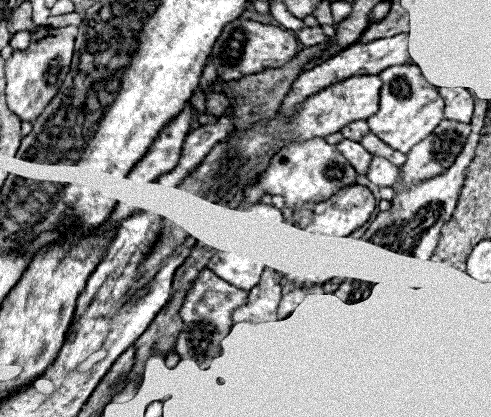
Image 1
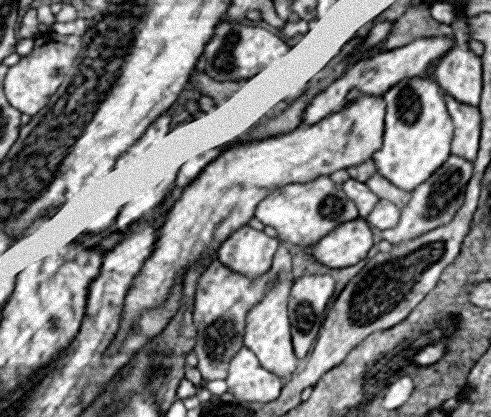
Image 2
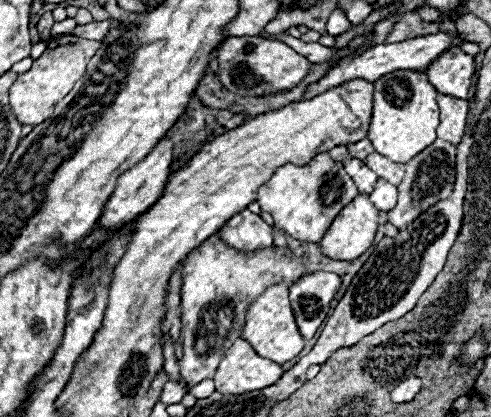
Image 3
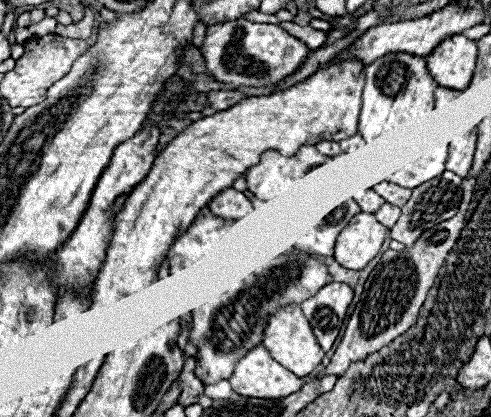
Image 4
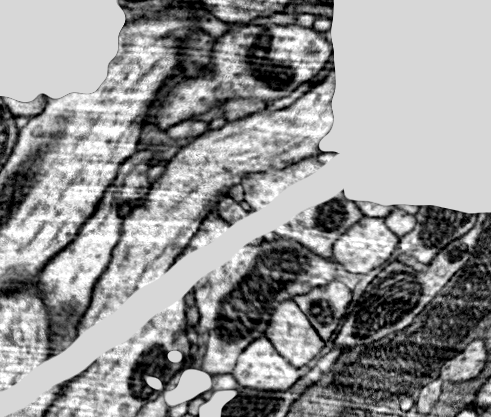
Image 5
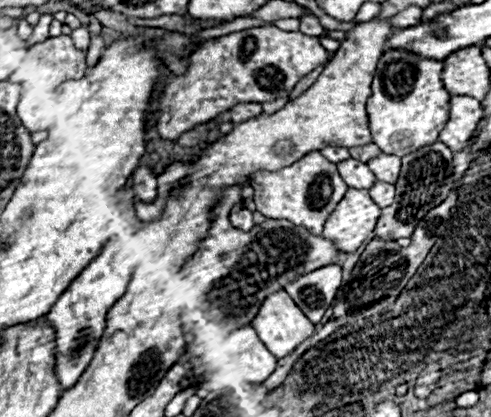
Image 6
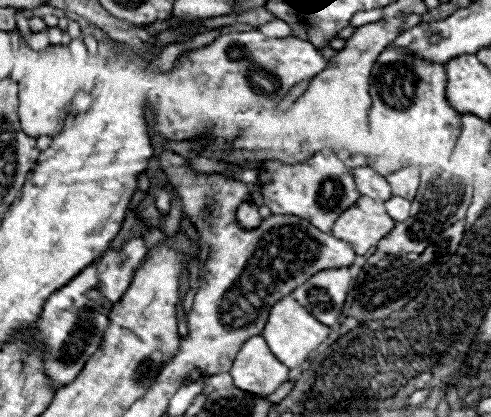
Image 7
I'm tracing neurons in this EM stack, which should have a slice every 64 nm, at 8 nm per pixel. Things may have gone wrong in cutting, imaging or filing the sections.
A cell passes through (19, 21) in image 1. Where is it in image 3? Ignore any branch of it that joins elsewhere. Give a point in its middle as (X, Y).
(45, 25)

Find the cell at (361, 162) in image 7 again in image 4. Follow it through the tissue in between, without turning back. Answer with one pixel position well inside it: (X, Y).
(329, 148)

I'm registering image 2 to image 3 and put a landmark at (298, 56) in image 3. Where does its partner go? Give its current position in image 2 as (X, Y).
(285, 44)

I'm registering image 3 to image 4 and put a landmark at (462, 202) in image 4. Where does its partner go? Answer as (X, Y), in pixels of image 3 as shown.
(457, 179)

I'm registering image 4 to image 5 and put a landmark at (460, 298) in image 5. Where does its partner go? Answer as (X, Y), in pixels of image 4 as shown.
(454, 282)

